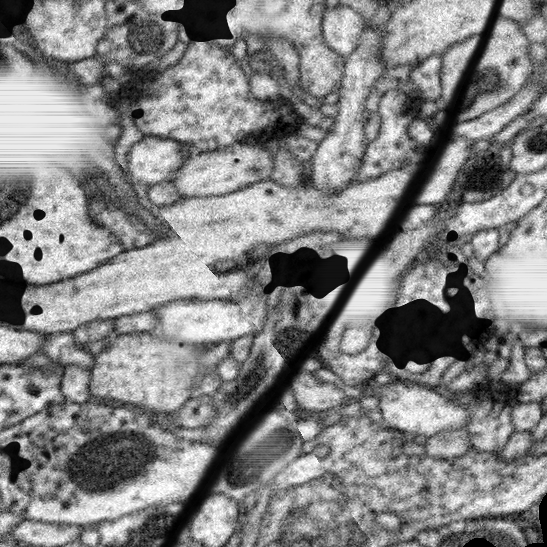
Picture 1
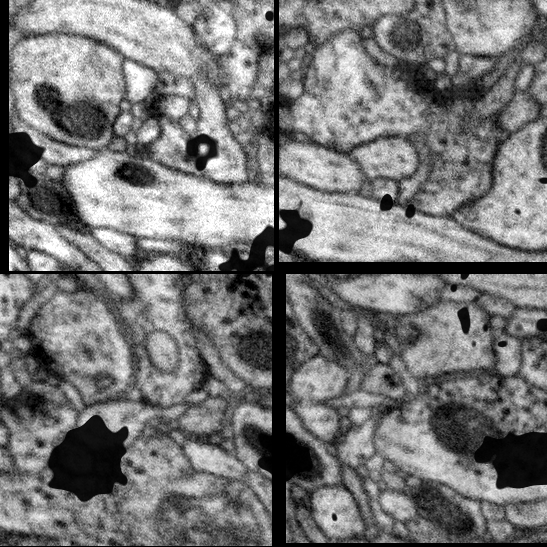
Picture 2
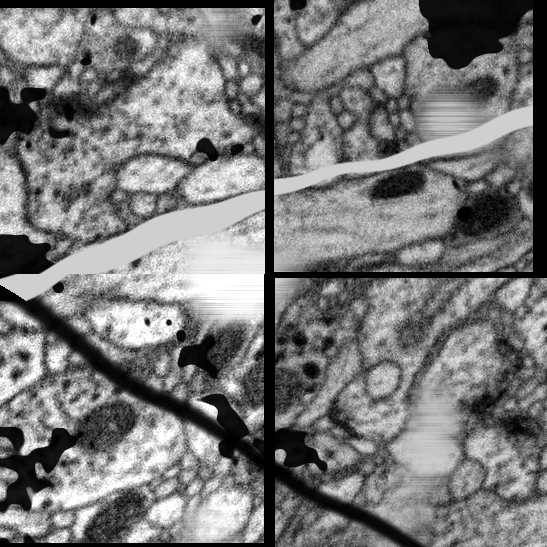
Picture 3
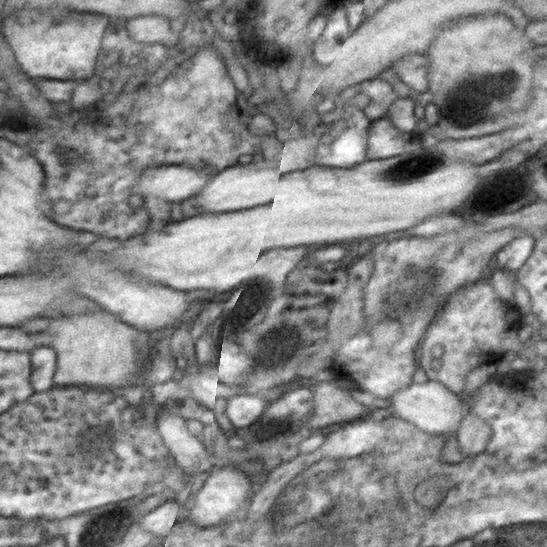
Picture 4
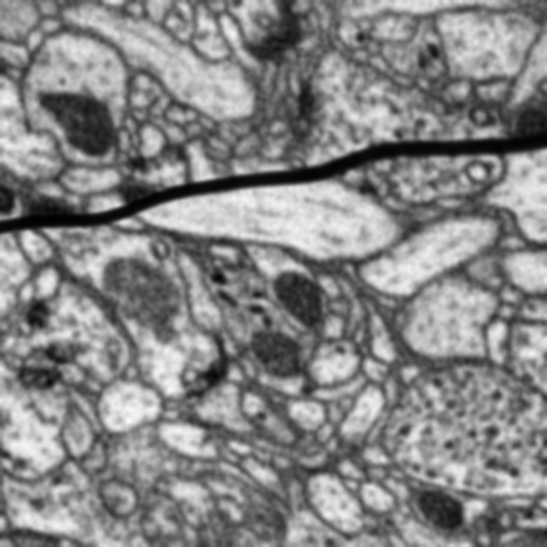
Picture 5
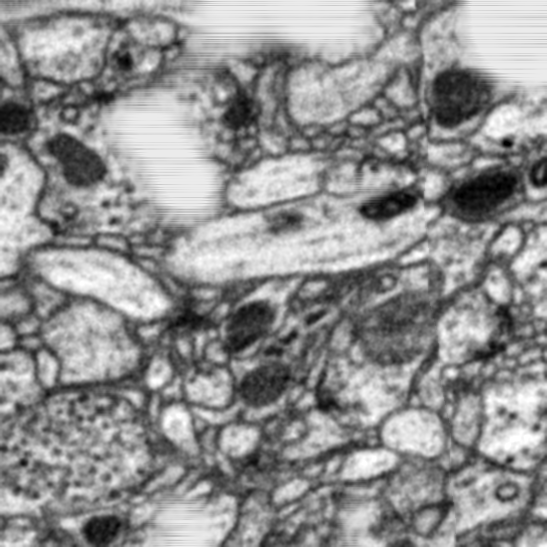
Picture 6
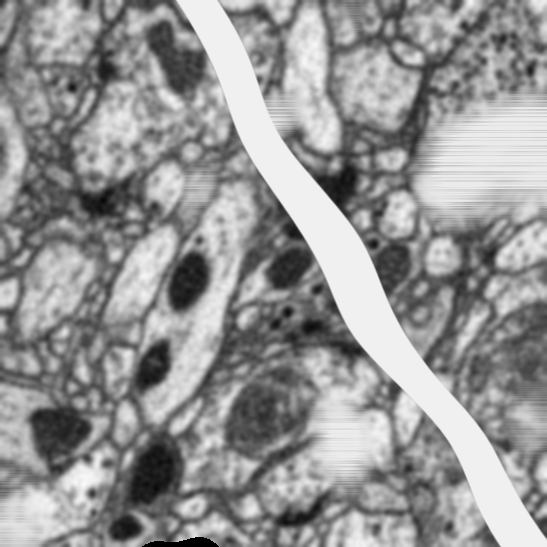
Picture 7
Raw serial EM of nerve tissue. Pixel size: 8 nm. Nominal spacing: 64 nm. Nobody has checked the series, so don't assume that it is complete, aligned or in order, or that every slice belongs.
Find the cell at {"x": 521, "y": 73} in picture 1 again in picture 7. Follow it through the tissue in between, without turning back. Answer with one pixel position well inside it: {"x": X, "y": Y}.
{"x": 5, "y": 422}

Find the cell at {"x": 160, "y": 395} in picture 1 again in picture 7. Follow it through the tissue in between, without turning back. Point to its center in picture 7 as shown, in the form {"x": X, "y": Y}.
{"x": 372, "y": 90}

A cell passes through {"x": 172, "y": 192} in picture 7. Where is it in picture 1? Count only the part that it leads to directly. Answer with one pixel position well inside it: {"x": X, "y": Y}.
{"x": 151, "y": 161}

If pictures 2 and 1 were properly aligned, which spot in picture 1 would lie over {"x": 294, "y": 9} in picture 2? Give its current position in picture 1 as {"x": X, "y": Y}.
{"x": 254, "y": 11}

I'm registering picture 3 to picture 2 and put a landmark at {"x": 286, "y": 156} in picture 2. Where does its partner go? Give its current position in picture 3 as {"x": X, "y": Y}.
{"x": 249, "y": 171}

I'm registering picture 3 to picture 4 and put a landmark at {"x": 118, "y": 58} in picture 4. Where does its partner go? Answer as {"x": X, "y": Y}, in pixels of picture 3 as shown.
{"x": 102, "y": 44}

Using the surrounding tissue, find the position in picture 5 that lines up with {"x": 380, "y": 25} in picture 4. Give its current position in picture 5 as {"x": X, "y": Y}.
{"x": 172, "y": 48}

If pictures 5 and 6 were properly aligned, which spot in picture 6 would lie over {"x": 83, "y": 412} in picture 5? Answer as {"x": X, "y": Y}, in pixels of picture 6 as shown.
{"x": 461, "y": 407}

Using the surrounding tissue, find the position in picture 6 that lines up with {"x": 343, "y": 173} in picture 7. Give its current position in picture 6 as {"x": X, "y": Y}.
{"x": 176, "y": 323}

